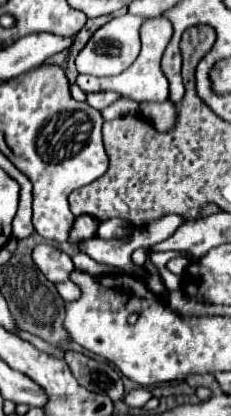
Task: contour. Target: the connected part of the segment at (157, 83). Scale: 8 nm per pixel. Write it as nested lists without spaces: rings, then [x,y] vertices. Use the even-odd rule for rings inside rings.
[[[153,18],[153,20],[145,20],[141,26],[141,54],[139,58],[133,62],[131,68],[127,68],[125,72],[111,76],[111,78],[95,78],[89,74],[79,74],[77,84],[79,88],[89,94],[89,92],[101,92],[101,90],[113,90],[125,98],[131,98],[135,102],[165,102],[169,98],[169,80],[161,70],[161,56],[171,40],[173,28],[171,22],[167,18]]]

